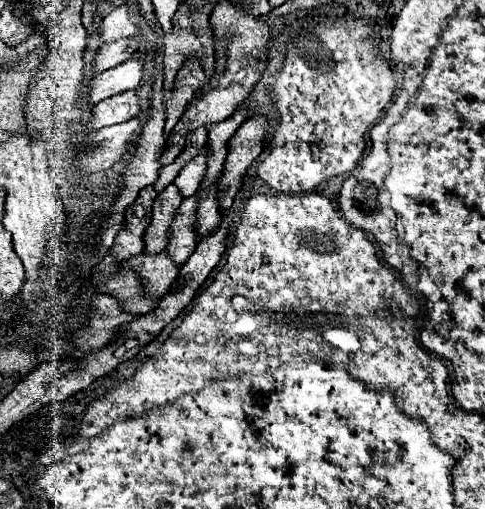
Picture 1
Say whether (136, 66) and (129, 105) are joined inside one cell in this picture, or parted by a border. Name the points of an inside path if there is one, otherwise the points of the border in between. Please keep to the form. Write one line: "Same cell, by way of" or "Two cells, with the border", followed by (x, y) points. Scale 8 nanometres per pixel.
Two cells, with the border (93, 106), (99, 104), (102, 100), (106, 100), (106, 98), (116, 96), (116, 94), (122, 94), (122, 92), (127, 92), (128, 90), (135, 90)

